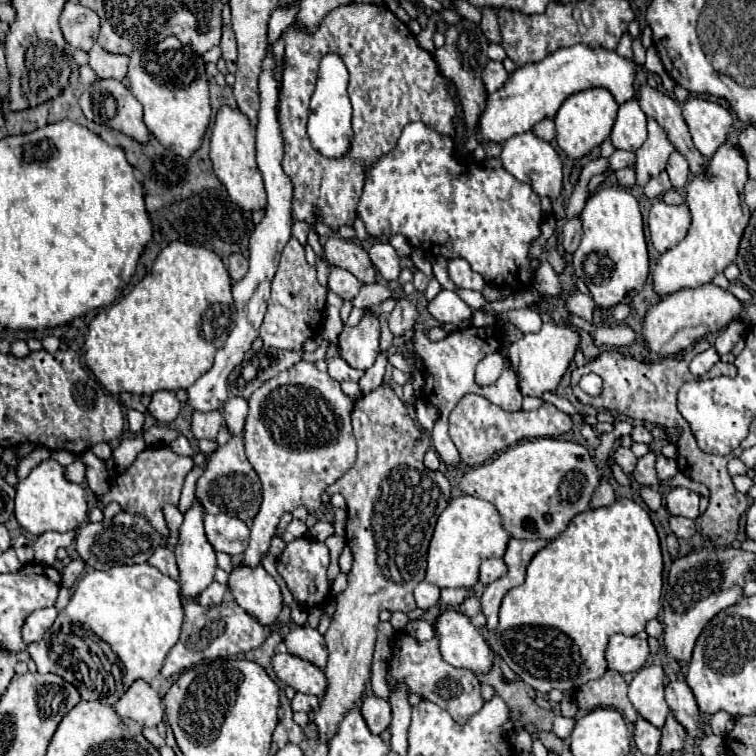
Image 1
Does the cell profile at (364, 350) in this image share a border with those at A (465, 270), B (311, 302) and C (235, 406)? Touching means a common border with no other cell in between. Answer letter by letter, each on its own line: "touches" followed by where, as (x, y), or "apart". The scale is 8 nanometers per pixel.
A: apart
B: apart
C: apart

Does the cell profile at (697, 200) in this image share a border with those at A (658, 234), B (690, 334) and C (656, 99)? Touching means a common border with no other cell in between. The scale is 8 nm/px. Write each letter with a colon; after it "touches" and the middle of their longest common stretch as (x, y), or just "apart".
A: touches (687, 230)
B: touches (687, 287)
C: touches (703, 170)

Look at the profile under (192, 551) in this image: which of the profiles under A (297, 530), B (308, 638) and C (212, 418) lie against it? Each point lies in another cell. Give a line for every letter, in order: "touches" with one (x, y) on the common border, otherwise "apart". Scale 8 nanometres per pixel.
A: apart
B: apart
C: apart

